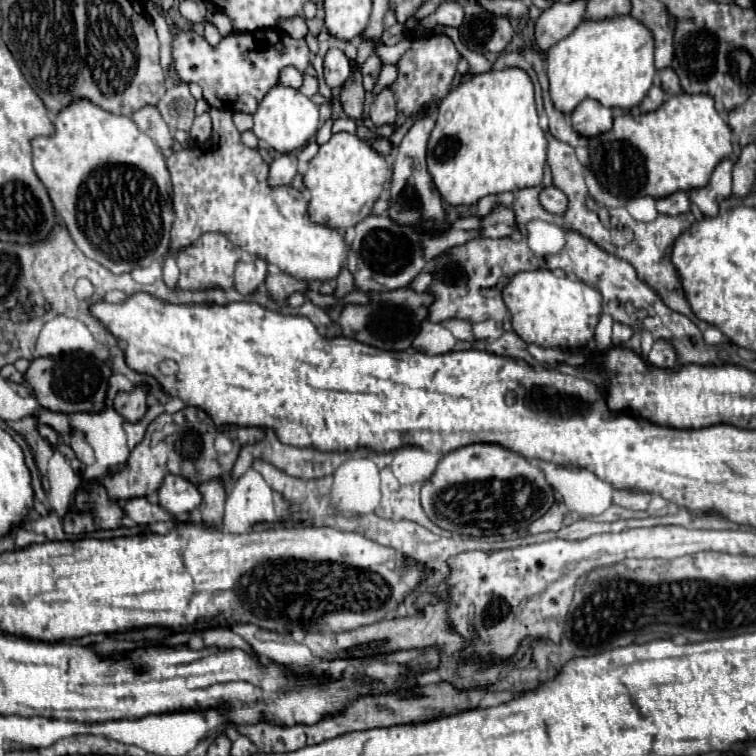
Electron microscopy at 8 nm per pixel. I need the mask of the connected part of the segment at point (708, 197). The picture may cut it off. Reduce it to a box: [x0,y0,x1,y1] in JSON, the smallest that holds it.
[689,159,733,217]

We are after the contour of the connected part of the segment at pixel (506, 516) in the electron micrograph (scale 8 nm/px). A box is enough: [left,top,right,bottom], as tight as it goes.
[421,443,553,537]

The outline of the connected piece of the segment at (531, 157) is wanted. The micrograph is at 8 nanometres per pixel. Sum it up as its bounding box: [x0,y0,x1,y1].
[427,67,547,205]

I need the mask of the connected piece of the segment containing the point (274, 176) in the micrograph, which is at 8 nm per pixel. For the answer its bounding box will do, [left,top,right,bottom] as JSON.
[267,153,297,187]

